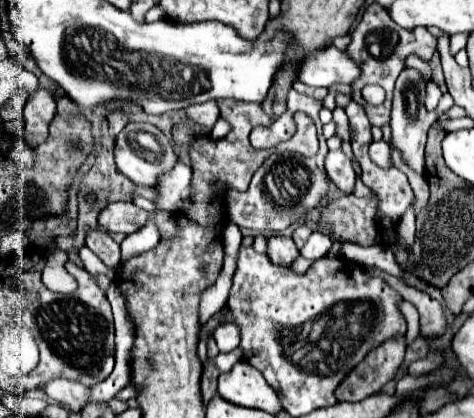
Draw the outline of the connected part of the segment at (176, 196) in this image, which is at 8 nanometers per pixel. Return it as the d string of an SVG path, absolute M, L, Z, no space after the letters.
M177 162L171 172L159 178L157 186L157 200L155 204L161 210L181 212L187 210L191 204L191 168L185 162Z

